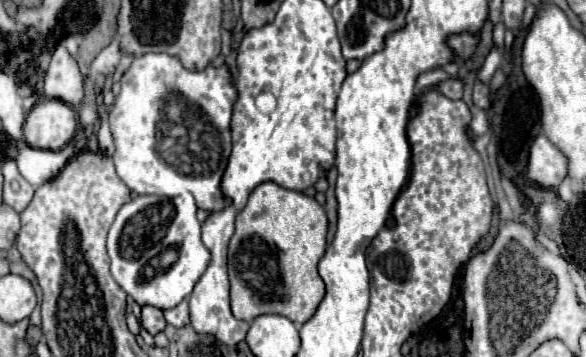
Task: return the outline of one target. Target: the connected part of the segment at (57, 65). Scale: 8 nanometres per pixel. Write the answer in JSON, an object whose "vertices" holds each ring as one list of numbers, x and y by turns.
{"vertices":[[58,44,52,54,44,76,44,96,68,102,74,109,80,107,84,98,84,76,64,44]]}

